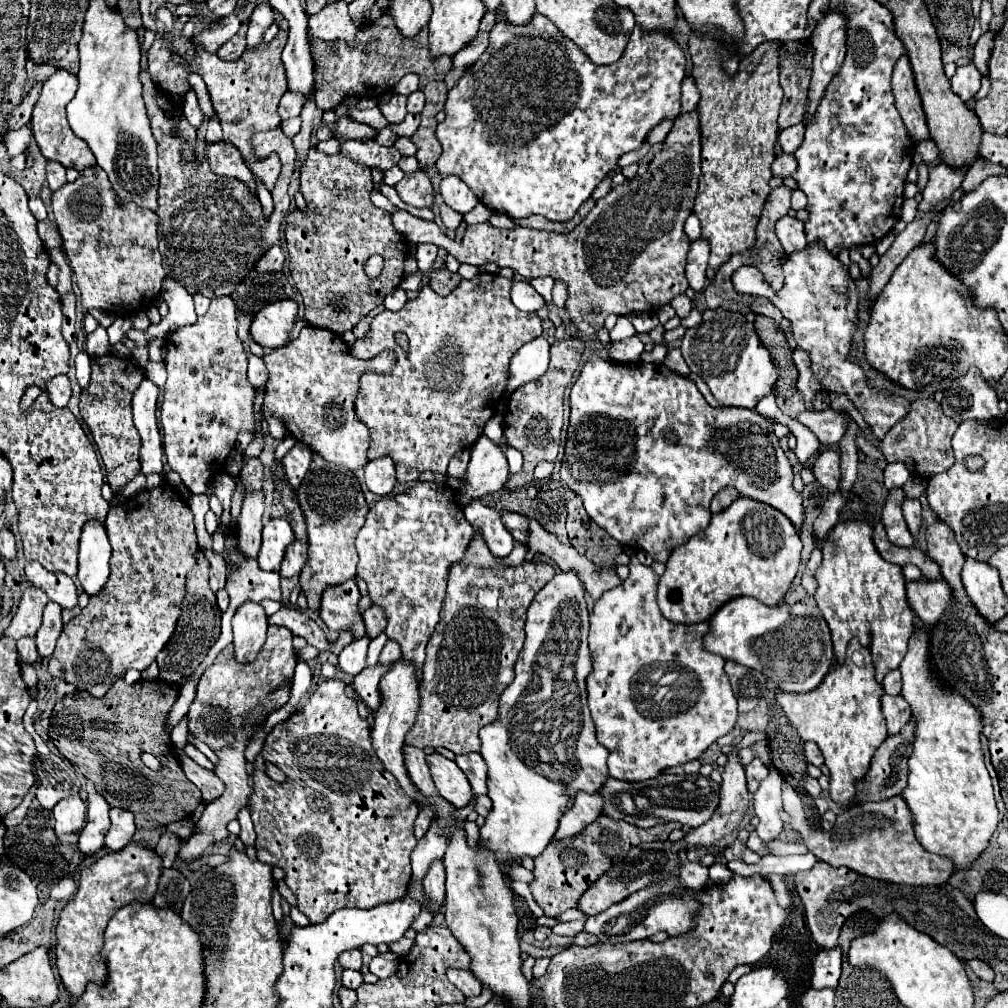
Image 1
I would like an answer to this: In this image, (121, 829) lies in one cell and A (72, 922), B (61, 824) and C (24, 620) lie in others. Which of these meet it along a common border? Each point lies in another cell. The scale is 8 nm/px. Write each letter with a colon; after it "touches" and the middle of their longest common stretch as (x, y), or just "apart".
A: touches (122, 848)
B: apart
C: apart

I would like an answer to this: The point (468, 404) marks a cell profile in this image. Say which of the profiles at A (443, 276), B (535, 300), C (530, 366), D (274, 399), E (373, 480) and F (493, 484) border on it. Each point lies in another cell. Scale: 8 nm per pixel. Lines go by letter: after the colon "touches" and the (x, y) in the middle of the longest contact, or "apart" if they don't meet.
A: touches (438, 293)
B: touches (514, 304)
C: touches (512, 358)
D: touches (358, 388)
E: touches (392, 461)
F: touches (476, 440)

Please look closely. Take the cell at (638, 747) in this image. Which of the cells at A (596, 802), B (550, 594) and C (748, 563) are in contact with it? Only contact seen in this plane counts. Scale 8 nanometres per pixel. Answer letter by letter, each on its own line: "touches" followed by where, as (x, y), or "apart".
A: apart
B: touches (587, 698)
C: touches (664, 615)

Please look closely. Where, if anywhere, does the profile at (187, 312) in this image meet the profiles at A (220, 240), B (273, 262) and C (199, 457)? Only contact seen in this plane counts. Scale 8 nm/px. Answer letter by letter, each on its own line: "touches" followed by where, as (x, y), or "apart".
A: touches (180, 283)
B: apart
C: touches (182, 325)

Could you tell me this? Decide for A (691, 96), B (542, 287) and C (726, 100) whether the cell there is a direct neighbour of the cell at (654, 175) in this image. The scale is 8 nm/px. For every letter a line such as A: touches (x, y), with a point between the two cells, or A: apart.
A: touches (687, 113)
B: touches (542, 276)
C: touches (700, 160)

